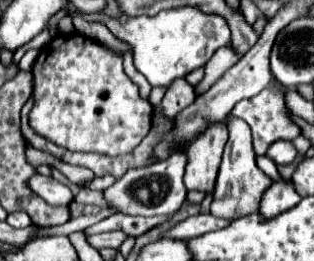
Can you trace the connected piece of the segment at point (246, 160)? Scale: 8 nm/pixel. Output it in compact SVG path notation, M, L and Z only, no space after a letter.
M229 113L223 121L227 125L229 139L227 139L227 145L225 145L225 151L223 151L223 159L221 159L221 165L219 165L219 175L217 175L215 189L213 189L211 213L215 217L233 221L233 219L239 219L243 215L257 213L257 203L261 201L261 191L265 191L271 185L271 181L255 165L255 151L253 151L253 145L251 145L251 135L249 135L247 123L241 121L239 117L235 117L233 113Z

